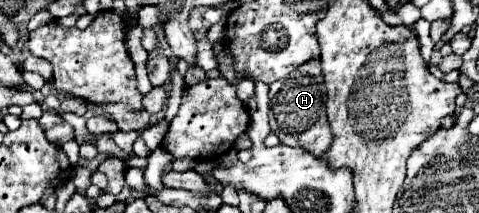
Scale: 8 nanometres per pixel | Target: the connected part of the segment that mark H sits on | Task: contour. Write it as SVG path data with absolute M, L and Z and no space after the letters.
M312 59L294 69L286 79L270 85L270 127L282 145L302 147L314 155L324 155L332 143L332 129L326 119L326 87L320 59Z

